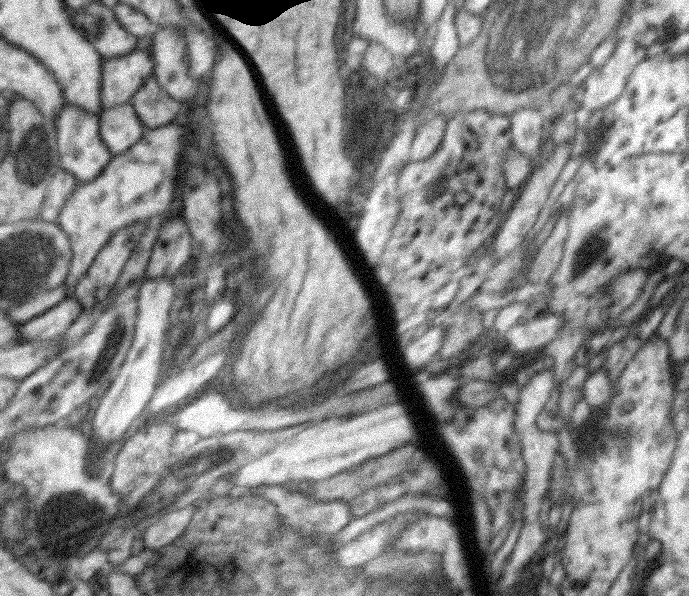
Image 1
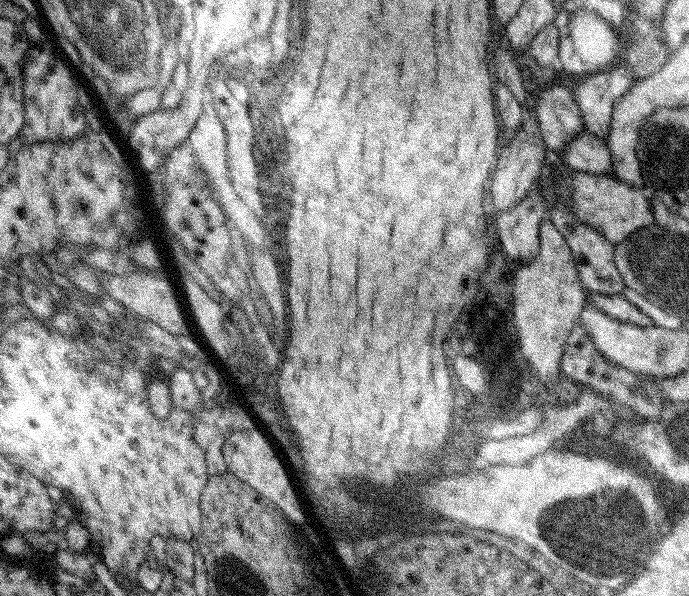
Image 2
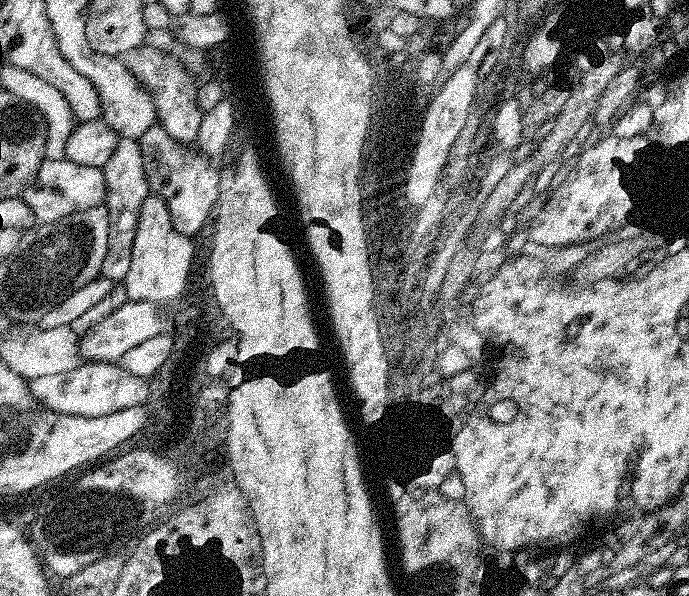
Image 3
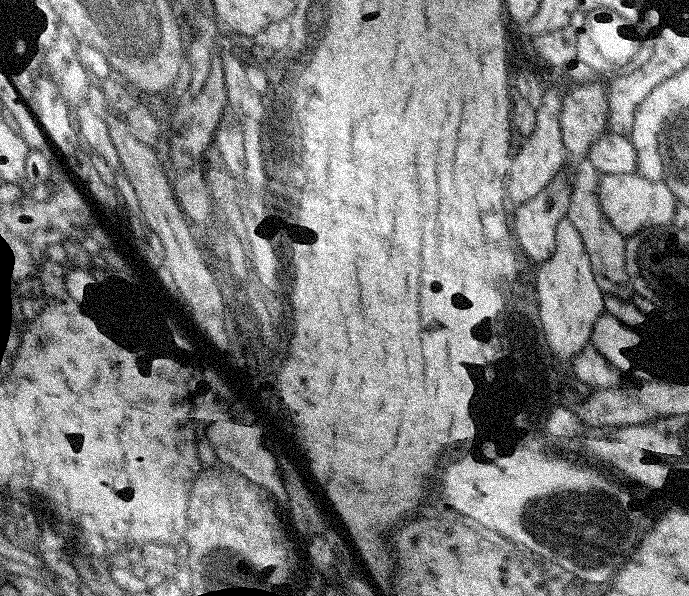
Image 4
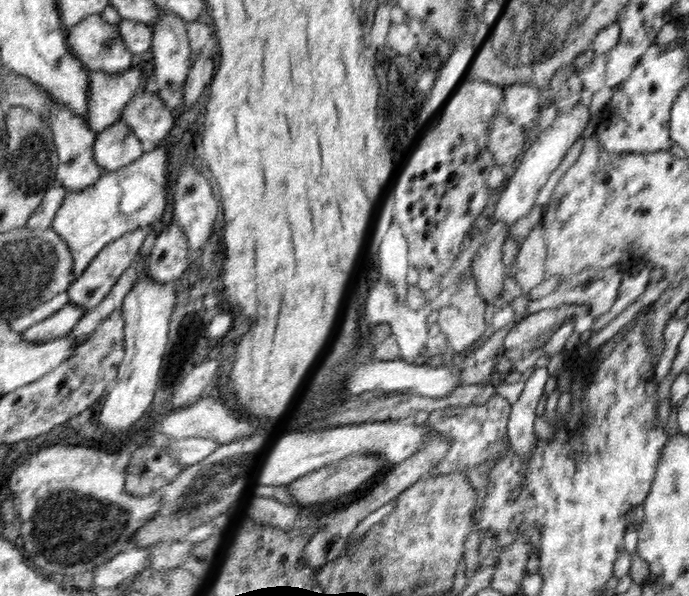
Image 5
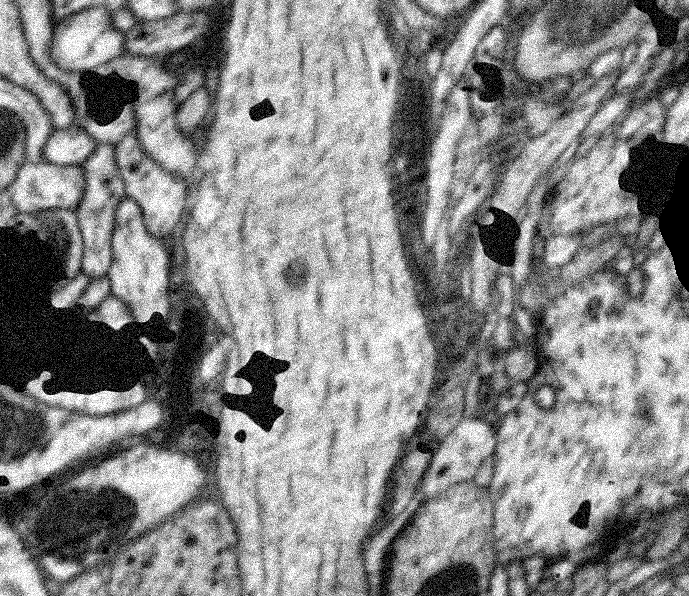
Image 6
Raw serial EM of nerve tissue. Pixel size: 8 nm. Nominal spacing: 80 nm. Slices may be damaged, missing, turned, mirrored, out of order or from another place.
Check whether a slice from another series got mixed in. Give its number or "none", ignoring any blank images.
none

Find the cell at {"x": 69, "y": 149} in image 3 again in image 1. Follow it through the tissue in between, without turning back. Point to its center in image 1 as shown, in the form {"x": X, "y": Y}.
{"x": 120, "y": 128}

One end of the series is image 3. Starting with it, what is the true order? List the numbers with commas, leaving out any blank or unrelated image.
3, 6, 4, 2, 5, 1

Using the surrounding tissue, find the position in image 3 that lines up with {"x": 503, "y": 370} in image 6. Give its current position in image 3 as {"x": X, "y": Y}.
{"x": 458, "y": 390}

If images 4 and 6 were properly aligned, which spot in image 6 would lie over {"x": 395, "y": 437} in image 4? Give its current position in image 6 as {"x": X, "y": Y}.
{"x": 310, "y": 428}

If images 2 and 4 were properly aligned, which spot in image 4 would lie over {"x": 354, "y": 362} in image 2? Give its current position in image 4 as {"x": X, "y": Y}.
{"x": 383, "y": 354}

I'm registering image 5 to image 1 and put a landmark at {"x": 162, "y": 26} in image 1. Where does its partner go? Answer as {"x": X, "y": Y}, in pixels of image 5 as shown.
{"x": 160, "y": 39}

